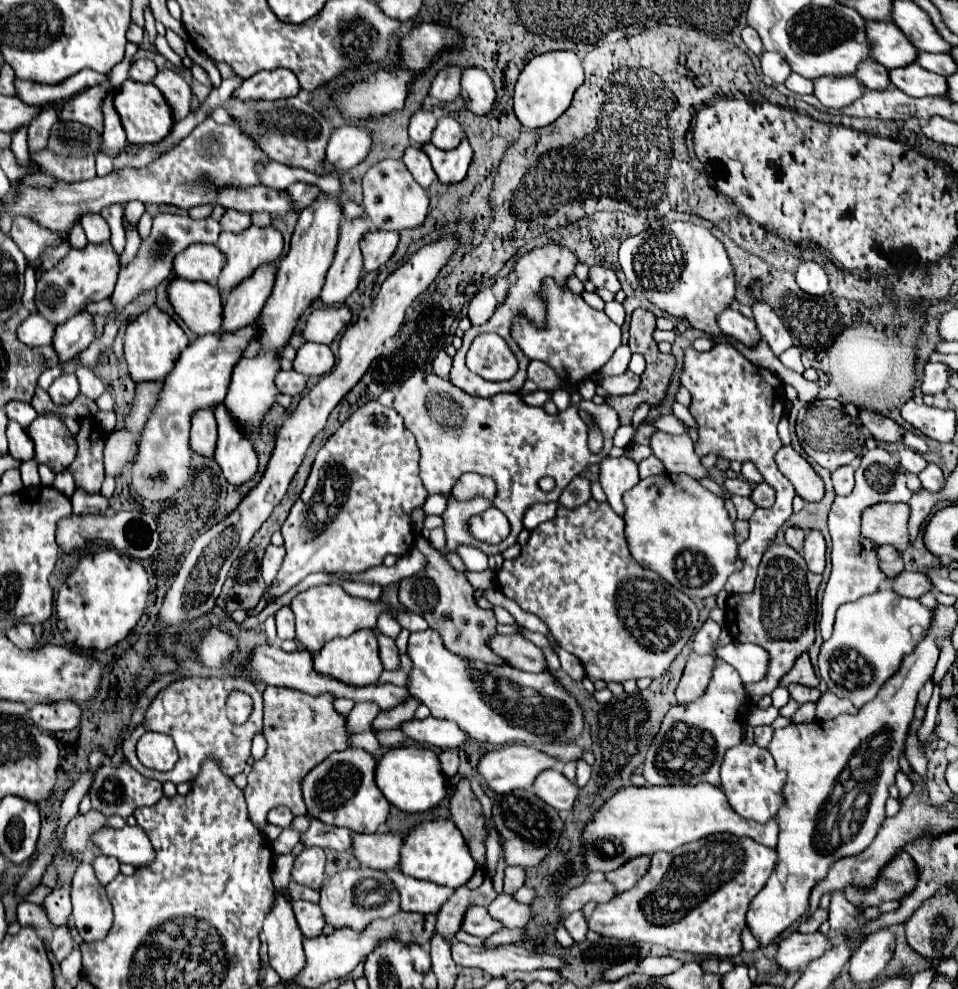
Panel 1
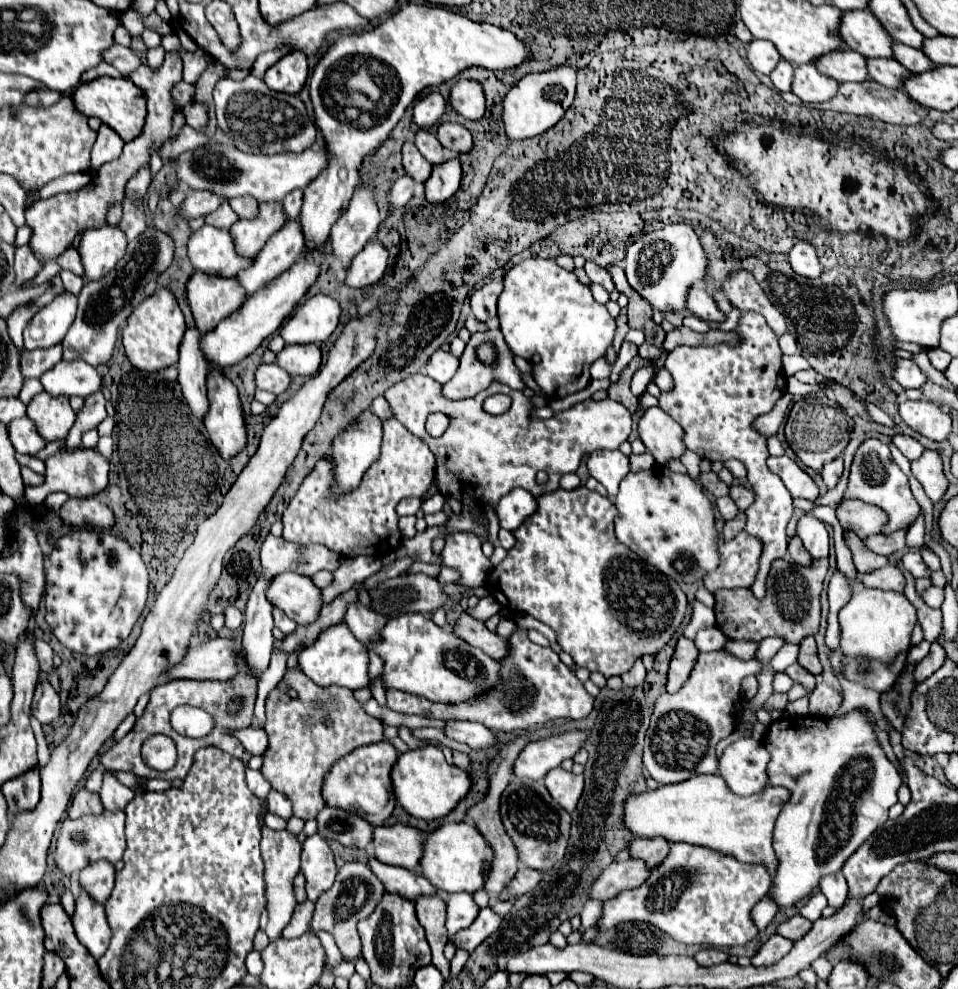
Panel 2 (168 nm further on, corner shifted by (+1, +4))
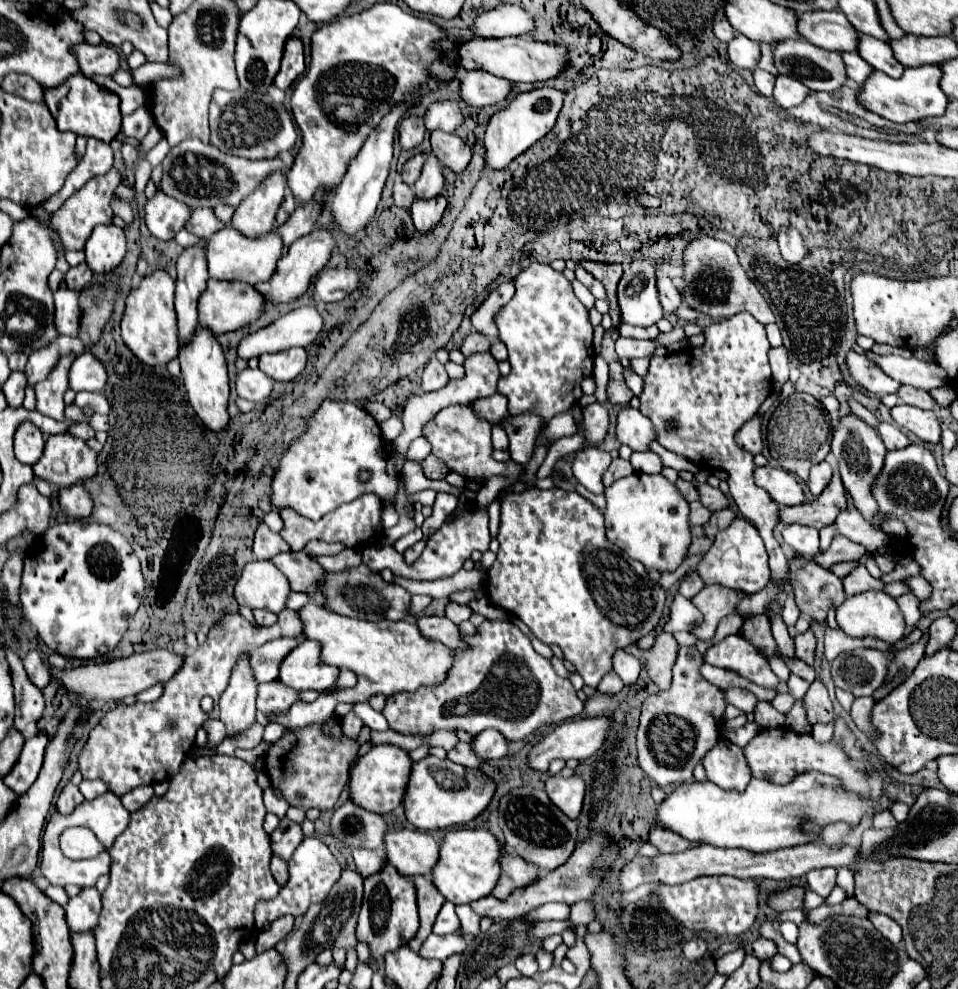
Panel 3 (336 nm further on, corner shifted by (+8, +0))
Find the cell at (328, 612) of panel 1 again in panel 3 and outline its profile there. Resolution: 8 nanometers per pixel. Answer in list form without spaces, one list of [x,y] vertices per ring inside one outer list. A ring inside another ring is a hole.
[[[252,560],[244,566],[242,576],[234,584],[234,598],[240,606],[266,608],[274,614],[286,608],[290,586],[288,578],[268,560]]]

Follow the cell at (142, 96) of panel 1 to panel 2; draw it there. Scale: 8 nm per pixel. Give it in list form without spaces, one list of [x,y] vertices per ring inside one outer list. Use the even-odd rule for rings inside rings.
[[[97,78],[95,82],[81,84],[73,92],[73,96],[75,96],[75,106],[79,106],[79,110],[85,116],[101,118],[101,122],[111,126],[125,142],[135,140],[143,132],[145,116],[147,116],[145,94],[129,78]]]

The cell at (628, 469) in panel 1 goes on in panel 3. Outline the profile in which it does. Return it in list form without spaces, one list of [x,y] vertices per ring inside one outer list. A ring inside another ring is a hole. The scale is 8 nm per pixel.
[[[590,446],[590,448],[582,448],[576,452],[574,462],[572,462],[572,472],[574,478],[592,494],[602,494],[604,486],[600,482],[600,476],[604,474],[604,470],[608,468],[608,464],[612,462],[610,454]]]

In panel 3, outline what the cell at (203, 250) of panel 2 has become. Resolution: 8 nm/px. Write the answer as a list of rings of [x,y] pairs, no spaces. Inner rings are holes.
[[[222,228],[220,232],[212,234],[212,238],[208,240],[208,250],[206,250],[208,272],[212,278],[218,280],[240,280],[246,284],[266,282],[276,272],[276,262],[282,256],[282,248],[284,244],[282,238],[276,234],[276,228],[256,238],[248,238],[240,234],[236,228]]]

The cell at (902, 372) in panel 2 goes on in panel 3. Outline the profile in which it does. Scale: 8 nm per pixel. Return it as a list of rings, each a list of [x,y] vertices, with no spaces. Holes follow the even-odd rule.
[[[848,352],[846,354],[846,364],[848,364],[848,370],[850,370],[852,378],[876,396],[892,394],[900,386],[900,382],[896,382],[894,378],[888,378],[882,370],[876,370],[876,366],[872,366],[872,362],[868,362],[868,358],[864,358],[864,354]]]

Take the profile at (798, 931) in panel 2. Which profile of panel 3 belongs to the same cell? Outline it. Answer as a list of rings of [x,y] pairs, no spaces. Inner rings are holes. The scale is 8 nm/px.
[[[758,938],[758,940],[750,942],[750,944],[746,944],[744,950],[746,950],[746,954],[754,954],[760,960],[766,960],[766,958],[770,958],[770,956],[774,956],[778,952],[776,944],[772,940],[766,940],[766,938]]]

